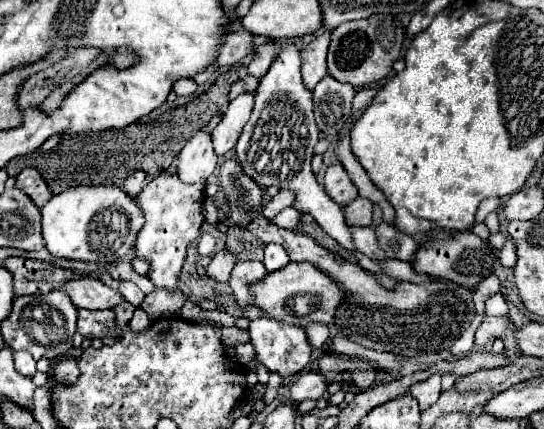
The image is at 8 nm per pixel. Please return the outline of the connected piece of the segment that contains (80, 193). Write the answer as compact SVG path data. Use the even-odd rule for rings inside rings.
M75 186L55 194L43 208L45 248L59 258L107 264L125 256L133 246L137 232L145 224L145 214L137 208L137 198L117 186Z

